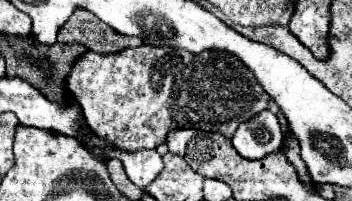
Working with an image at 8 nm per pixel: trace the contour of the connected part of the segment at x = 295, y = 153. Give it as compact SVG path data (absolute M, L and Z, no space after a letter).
M292 135L288 137L288 147L286 147L286 155L288 155L288 161L296 167L300 179L304 179L304 183L310 183L308 179L308 173L304 171L304 161L300 159L300 149L296 147L296 139L292 139Z

